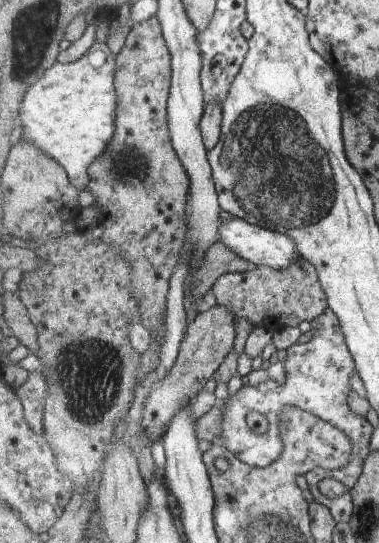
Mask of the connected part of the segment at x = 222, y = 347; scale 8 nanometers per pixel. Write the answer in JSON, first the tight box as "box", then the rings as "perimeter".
{"box":[144,305,236,442],"perimeter":[[[214,305],[211,308],[202,307],[196,316],[189,320],[186,330],[186,338],[180,348],[180,360],[170,372],[170,378],[166,378],[158,388],[154,388],[152,396],[146,402],[144,412],[144,430],[146,438],[150,442],[156,442],[158,438],[165,436],[173,418],[188,404],[194,402],[200,390],[208,388],[214,381],[214,376],[225,362],[225,358],[234,350],[236,340],[236,326],[234,326],[235,314],[225,306]]]}

